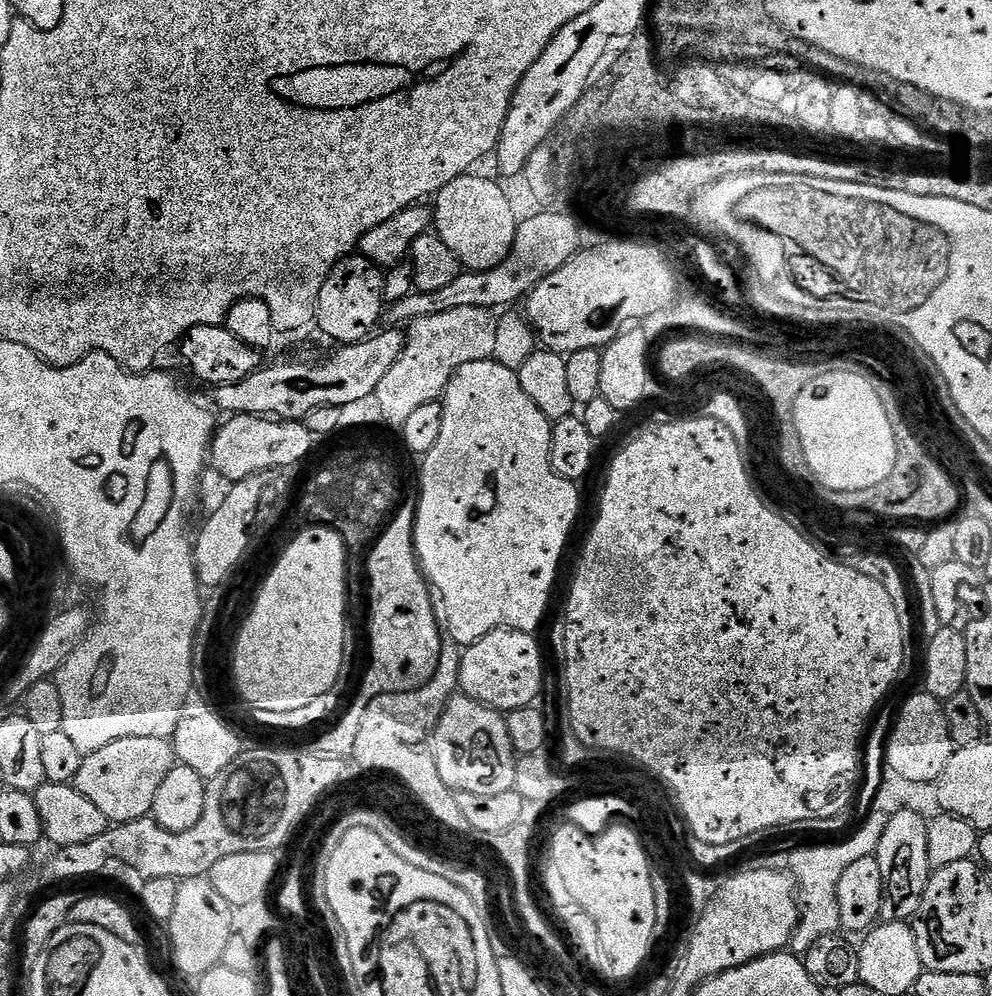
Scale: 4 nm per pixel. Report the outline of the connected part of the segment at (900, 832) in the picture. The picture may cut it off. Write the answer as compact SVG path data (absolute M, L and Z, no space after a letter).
M905 807L889 815L886 830L882 830L882 842L878 842L878 850L875 854L884 879L884 897L879 919L885 924L899 920L911 921L928 885L930 875L926 854L928 820L912 811L911 807Z

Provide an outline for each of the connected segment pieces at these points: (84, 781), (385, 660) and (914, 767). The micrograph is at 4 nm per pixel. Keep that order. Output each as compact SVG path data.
M118 738L118 742L110 742L110 746L85 755L74 786L86 794L113 825L129 824L151 813L158 789L177 763L169 738Z
M371 580L368 582L368 592L372 596L370 660L360 692L357 692L354 698L354 701L360 704L360 708L366 708L370 701L383 693L408 693L424 688L428 681L436 676L444 641L428 582L425 584L376 584L376 580Z
M927 694L919 695L912 696L905 702L904 709L896 720L896 729L888 740L886 761L887 767L909 779L913 786L931 785L942 774L942 770L946 770L946 762L950 762L954 751L941 701Z

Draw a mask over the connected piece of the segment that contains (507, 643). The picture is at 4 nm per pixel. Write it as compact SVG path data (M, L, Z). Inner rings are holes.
M499 628L483 636L478 642L467 645L460 658L459 691L480 704L487 704L501 714L535 705L540 696L540 687L544 684L544 660L540 657L540 644L536 638L530 632Z

